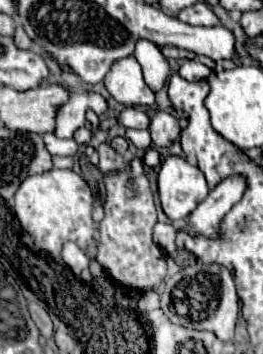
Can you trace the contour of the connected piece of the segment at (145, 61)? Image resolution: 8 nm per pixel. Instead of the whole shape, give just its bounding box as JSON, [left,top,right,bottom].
[134,41,172,93]

